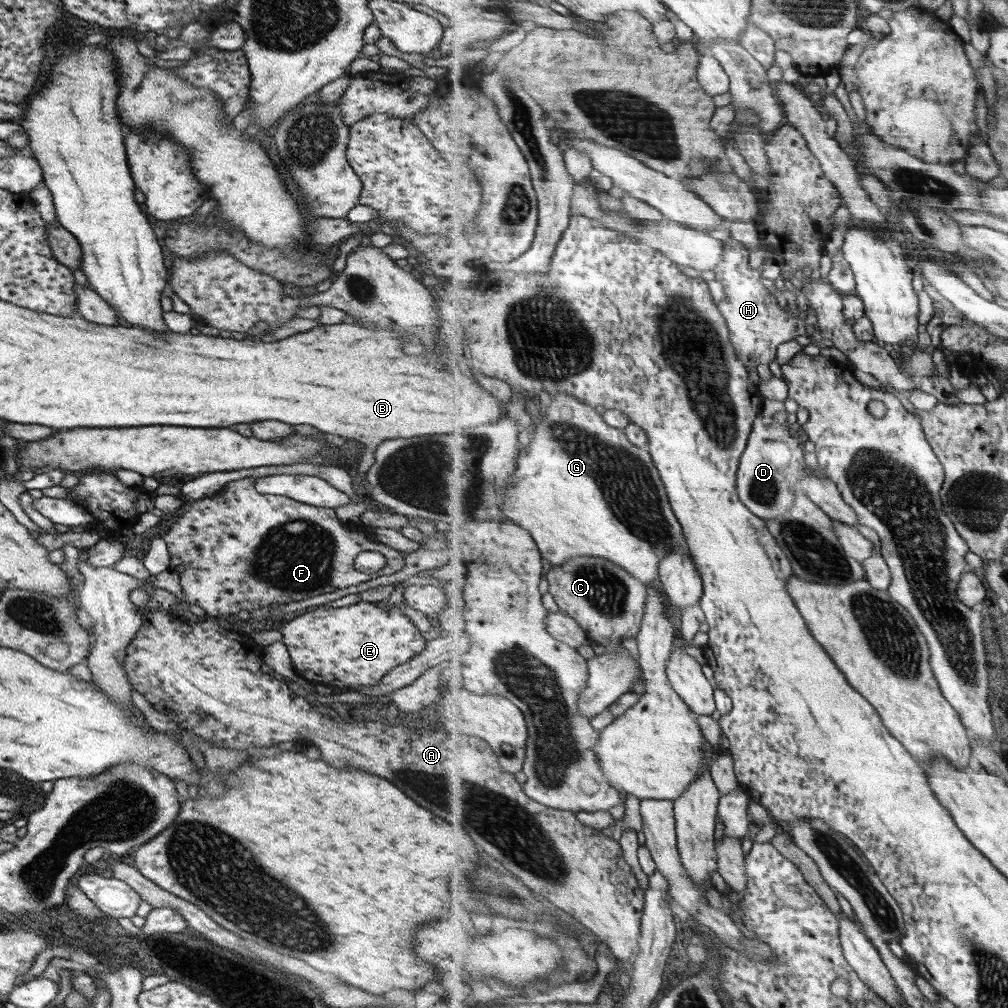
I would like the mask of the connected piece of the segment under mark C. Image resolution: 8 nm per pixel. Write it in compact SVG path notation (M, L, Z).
M575 557L563 565L553 566L546 578L559 611L575 618L590 642L605 647L605 652L627 651L621 646L623 640L639 635L646 616L648 586L622 566L603 558Z

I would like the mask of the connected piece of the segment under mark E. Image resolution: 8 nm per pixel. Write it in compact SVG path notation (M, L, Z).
M359 601L355 604L351 604L343 607L327 608L319 606L317 609L306 611L302 615L296 616L289 620L289 622L281 625L278 632L281 634L283 640L282 643L286 646L288 650L288 655L292 660L294 669L297 674L301 677L305 677L311 684L321 683L323 685L331 686L331 688L340 690L352 690L356 685L373 686L377 684L385 674L389 673L392 668L407 662L410 658L417 656L422 650L439 650L432 648L423 638L422 633L413 626L409 621L409 618L403 614L403 611L399 609L399 605L391 606L385 609L384 607L377 606L376 603L368 603L364 601Z

